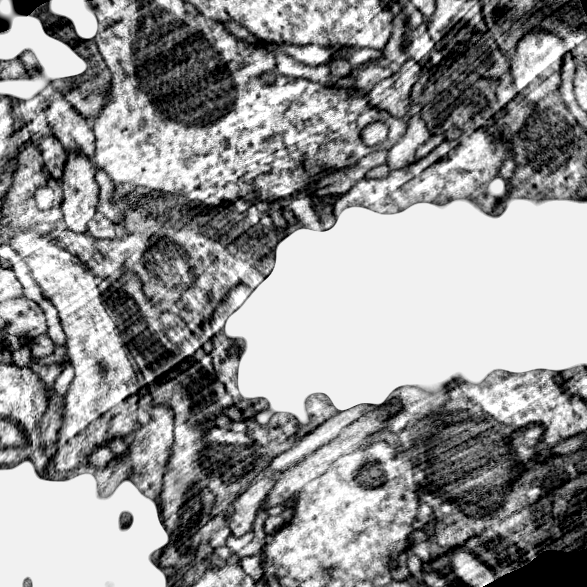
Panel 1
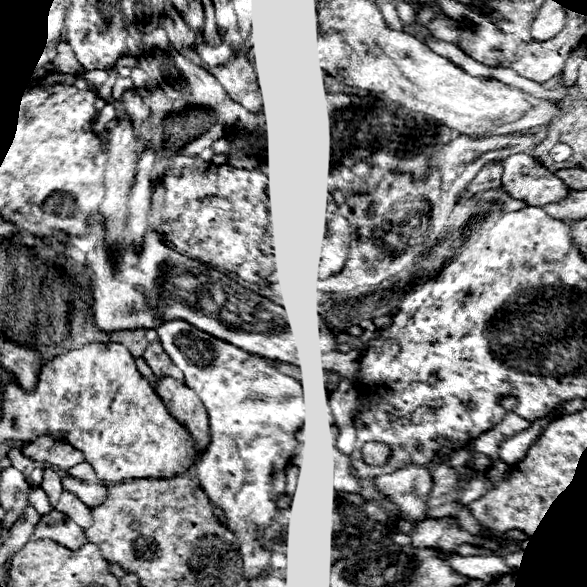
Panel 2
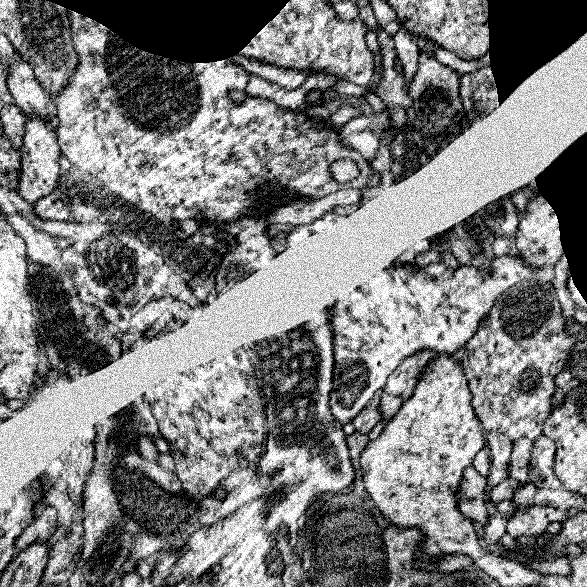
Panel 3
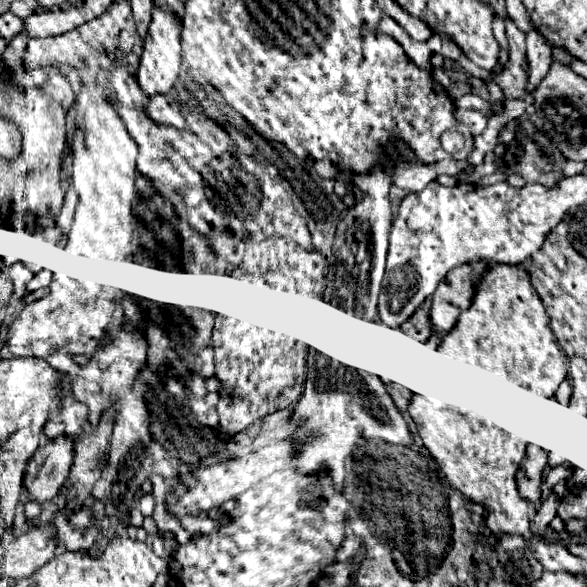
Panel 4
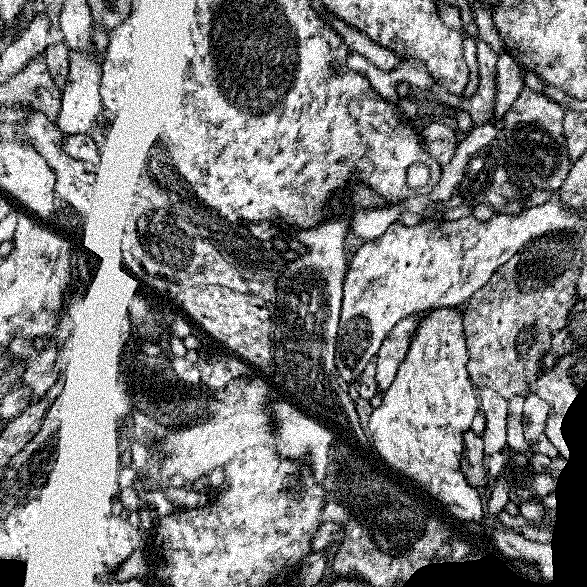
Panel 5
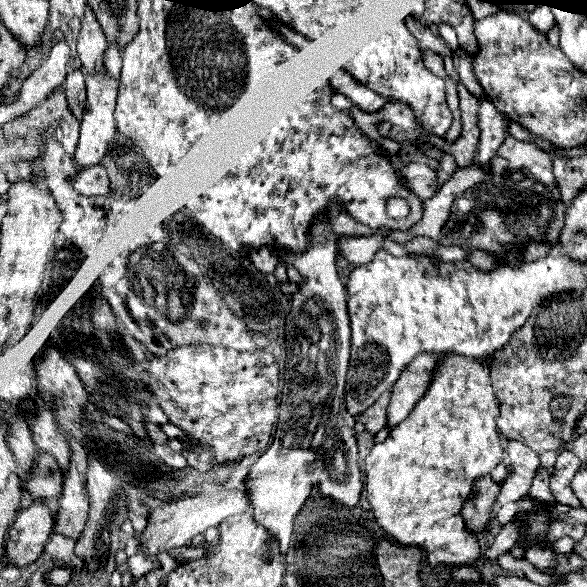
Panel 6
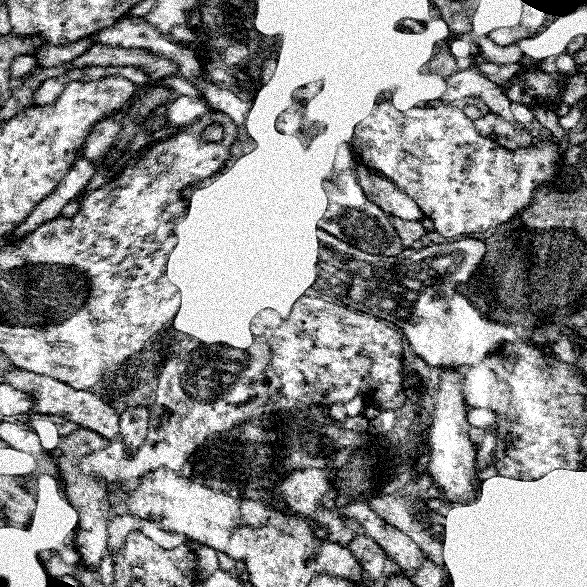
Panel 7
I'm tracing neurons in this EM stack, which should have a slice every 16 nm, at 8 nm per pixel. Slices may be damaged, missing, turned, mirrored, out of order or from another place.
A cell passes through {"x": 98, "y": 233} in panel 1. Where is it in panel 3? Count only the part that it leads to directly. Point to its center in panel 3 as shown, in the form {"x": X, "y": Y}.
{"x": 53, "y": 207}

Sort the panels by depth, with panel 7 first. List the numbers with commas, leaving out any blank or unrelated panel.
7, 6, 5, 4, 3, 2, 1

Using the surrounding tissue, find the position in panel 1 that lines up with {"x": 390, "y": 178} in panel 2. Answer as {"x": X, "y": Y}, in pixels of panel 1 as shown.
{"x": 155, "y": 304}

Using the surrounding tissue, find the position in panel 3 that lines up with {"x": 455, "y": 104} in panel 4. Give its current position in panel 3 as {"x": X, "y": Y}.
{"x": 340, "y": 133}

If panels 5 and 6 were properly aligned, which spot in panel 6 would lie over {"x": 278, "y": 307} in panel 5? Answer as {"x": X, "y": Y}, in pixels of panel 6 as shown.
{"x": 289, "y": 358}

